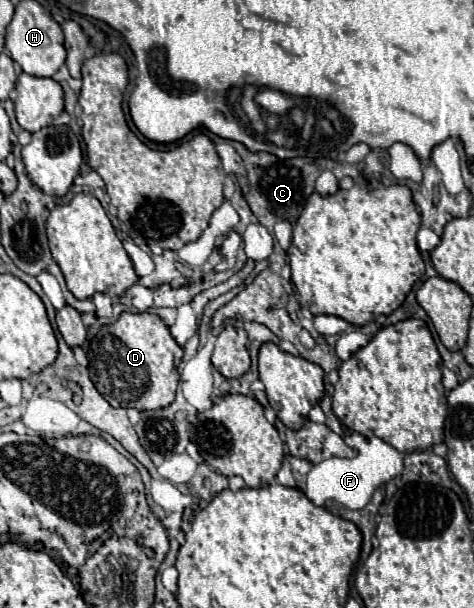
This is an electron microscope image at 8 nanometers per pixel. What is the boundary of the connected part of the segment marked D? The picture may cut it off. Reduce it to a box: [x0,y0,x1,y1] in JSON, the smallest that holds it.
[87,312,183,410]

